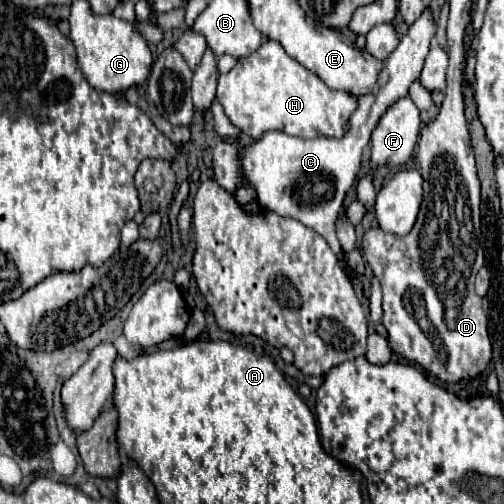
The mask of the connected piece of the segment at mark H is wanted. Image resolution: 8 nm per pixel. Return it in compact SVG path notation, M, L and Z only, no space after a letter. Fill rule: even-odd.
M268 39L248 57L238 59L232 71L218 77L216 99L222 103L228 119L248 137L260 139L266 131L284 131L294 137L342 137L348 117L356 109L356 97L348 91L334 91L296 59L280 43Z

